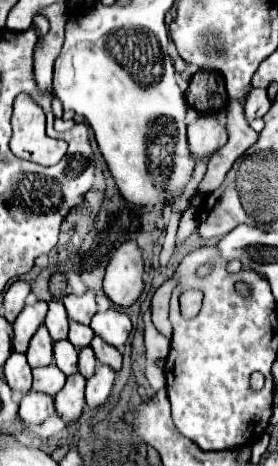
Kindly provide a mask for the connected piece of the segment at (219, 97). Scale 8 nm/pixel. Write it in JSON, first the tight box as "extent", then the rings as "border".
{"extent":[186,71,228,113],"border":[[[216,71],[194,73],[190,87],[186,91],[186,99],[190,107],[194,107],[198,113],[206,113],[206,109],[224,109],[228,103],[224,77]]]}

